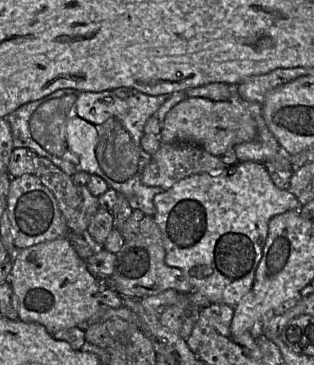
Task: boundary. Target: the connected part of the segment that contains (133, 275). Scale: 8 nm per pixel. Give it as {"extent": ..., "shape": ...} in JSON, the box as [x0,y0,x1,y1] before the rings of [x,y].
{"extent":[108,215,193,299],"shape":[[[146,215],[140,222],[138,234],[133,239],[125,241],[121,250],[116,253],[115,269],[109,279],[108,286],[111,286],[120,296],[139,299],[159,294],[166,290],[175,290],[179,293],[193,291],[183,272],[165,263],[165,249],[161,232],[154,217]]]}

